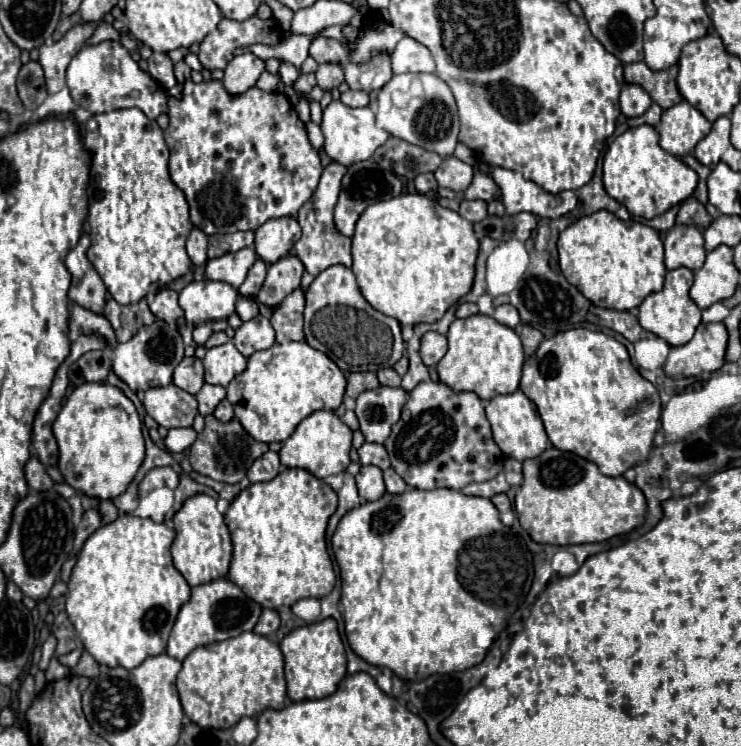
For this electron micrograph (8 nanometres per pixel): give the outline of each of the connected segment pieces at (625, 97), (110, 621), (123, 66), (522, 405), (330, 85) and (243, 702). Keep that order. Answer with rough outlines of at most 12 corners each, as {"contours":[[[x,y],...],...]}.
{"contours":[[[626,84],[620,94],[622,114],[640,116],[652,104],[636,84]],[[120,514],[84,542],[66,612],[86,652],[166,650],[190,586],[176,532]],[[120,42],[84,46],[66,70],[90,114],[168,112],[168,92]],[[522,390],[486,404],[494,442],[524,462],[546,450],[536,406]],[[320,64],[316,82],[322,90],[334,90],[344,82],[340,64]],[[278,644],[200,646],[176,688],[200,728],[284,708]]]}

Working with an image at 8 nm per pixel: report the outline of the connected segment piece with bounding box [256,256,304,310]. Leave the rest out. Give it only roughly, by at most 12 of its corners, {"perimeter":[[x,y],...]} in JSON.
{"perimeter":[[294,256],[268,266],[256,300],[270,310],[300,288],[304,266]]}

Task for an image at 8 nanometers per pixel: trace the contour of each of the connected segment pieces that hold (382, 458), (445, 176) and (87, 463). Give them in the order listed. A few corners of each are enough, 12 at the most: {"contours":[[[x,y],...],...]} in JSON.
{"contours":[[[370,444],[358,450],[362,466],[390,468],[386,448]],[[454,156],[434,172],[438,186],[464,192],[472,182],[470,164]],[[82,384],[54,420],[58,470],[114,500],[144,460],[134,404]]]}

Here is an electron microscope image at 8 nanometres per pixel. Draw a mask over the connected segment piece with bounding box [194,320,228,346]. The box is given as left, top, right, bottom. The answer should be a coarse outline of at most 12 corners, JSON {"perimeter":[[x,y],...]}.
{"perimeter":[[226,320],[206,322],[194,328],[196,344],[204,344],[214,332],[226,330]]}

